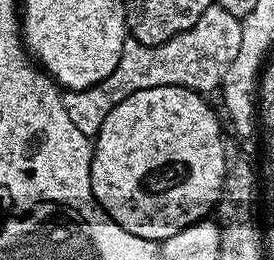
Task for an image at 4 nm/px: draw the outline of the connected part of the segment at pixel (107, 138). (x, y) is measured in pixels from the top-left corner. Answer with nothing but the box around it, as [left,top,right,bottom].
[91,87,229,243]

